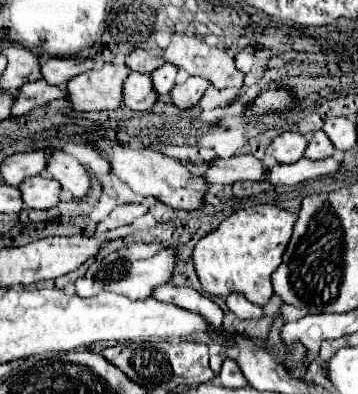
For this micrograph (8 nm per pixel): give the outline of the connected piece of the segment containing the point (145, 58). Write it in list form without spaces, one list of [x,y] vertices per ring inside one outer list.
[[[133,50],[133,52],[127,56],[125,64],[129,64],[129,68],[135,70],[135,72],[151,74],[153,70],[157,70],[159,66],[163,66],[165,60],[163,60],[161,56],[151,56],[151,54],[145,52],[145,50]]]

